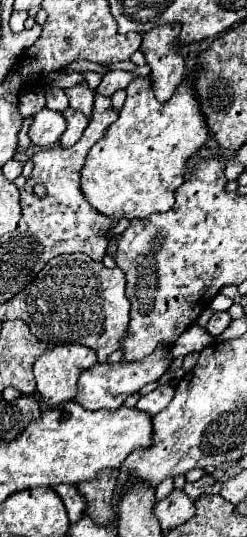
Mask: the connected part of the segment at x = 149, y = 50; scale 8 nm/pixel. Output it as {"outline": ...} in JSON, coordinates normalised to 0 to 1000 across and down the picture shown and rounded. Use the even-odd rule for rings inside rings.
{"outline":[[[644,47],[628,54],[611,54],[603,61],[579,65],[579,80],[571,80],[571,99],[587,102],[595,117],[611,121],[611,143],[619,143],[619,169],[636,188],[668,192],[676,184],[692,184],[692,177],[709,173],[709,162],[741,151],[749,140],[749,110],[725,95],[725,61],[733,61],[733,47]]]}

